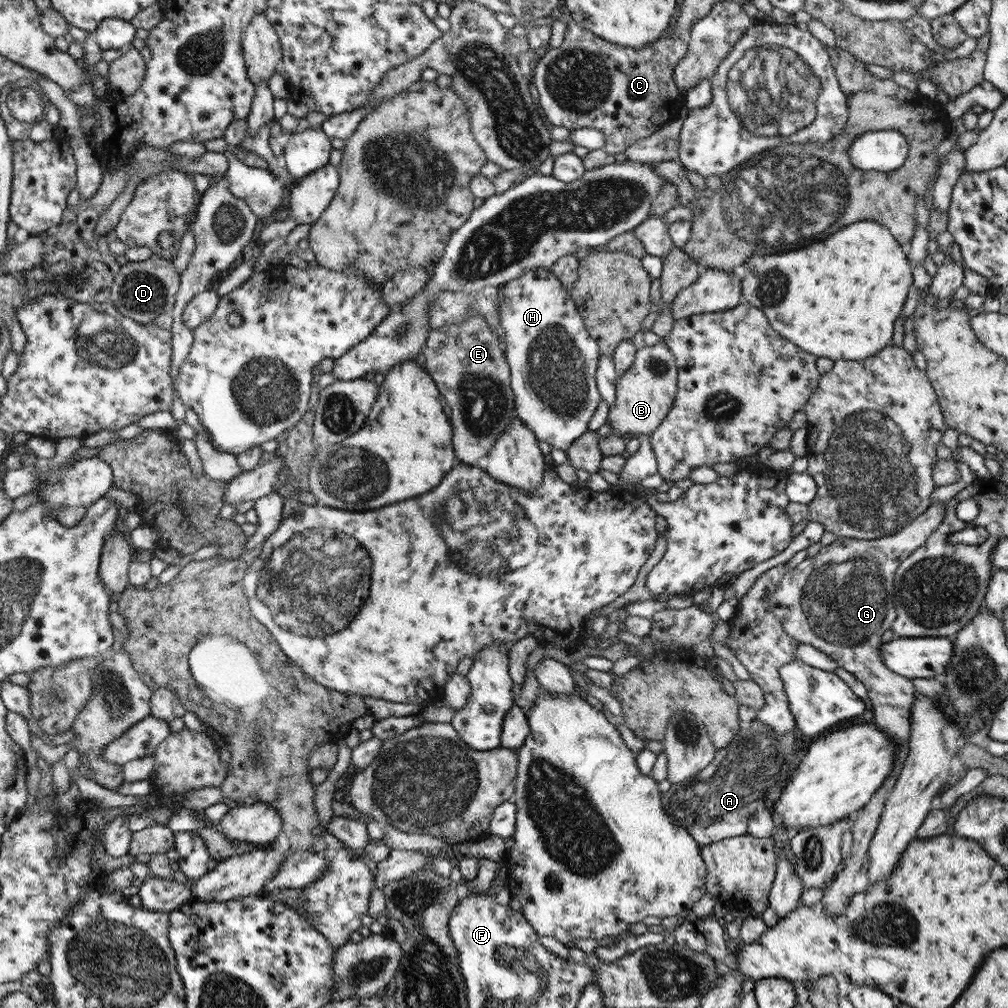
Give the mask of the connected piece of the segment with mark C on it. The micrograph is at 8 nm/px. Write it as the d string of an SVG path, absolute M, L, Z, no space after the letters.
M570 21L565 30L564 40L558 48L550 48L545 54L545 56L538 62L535 66L534 74L534 84L538 89L540 108L546 116L546 120L550 122L553 126L564 126L564 128L569 128L570 130L576 130L578 128L593 128L600 130L605 136L605 145L603 150L608 153L608 155L617 155L619 153L626 152L626 149L630 144L640 140L641 138L648 138L651 134L654 134L661 126L664 126L667 122L672 122L679 117L680 109L685 106L685 99L681 98L680 92L675 85L675 80L673 79L673 70L678 64L678 61L685 58L687 53L688 45L687 42L682 41L680 38L672 37L667 33L661 34L661 39L651 42L646 45L644 49L635 49L630 47L623 47L613 42L608 42L606 39L600 38L595 34L592 34L589 30L581 28L578 24Z

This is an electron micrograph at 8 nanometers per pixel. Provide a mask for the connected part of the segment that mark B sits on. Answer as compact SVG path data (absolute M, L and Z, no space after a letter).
M664 343L638 349L630 369L621 373L616 382L616 402L609 408L607 423L620 435L651 436L675 402L677 376L674 355Z

